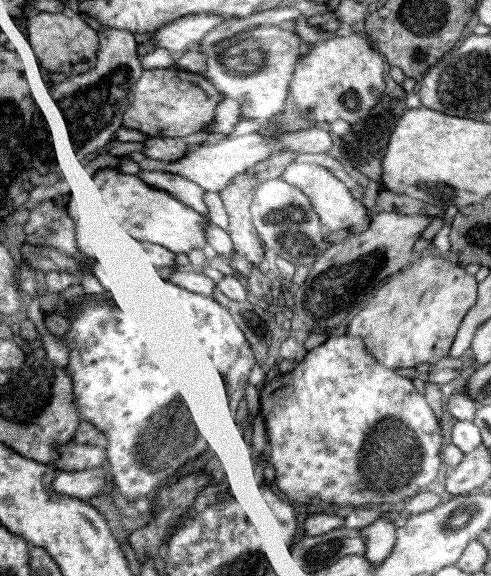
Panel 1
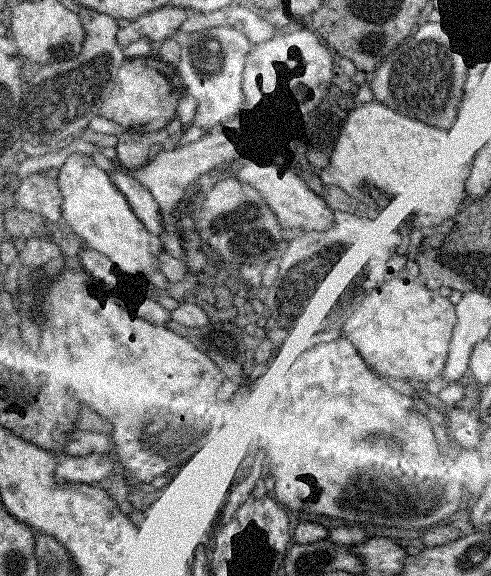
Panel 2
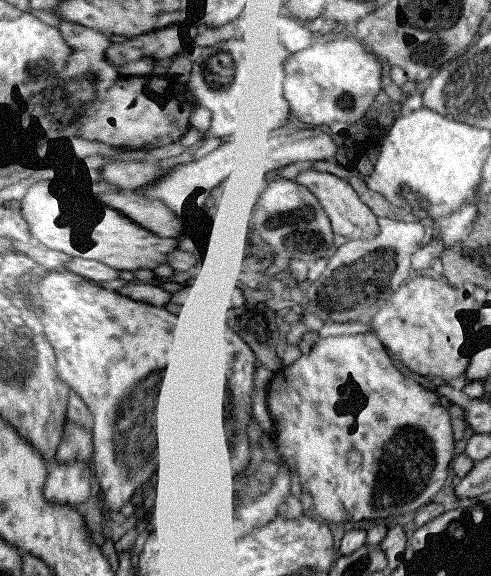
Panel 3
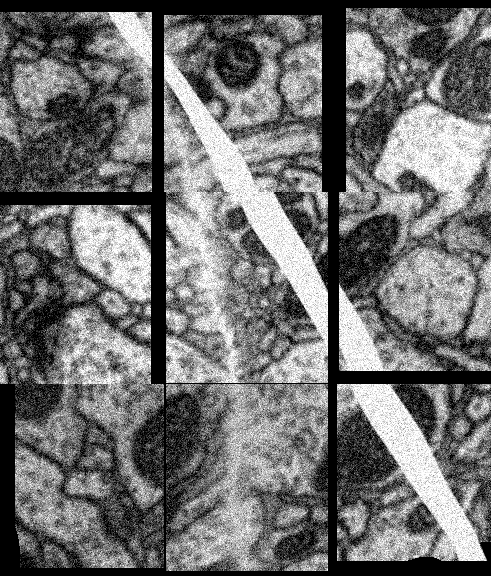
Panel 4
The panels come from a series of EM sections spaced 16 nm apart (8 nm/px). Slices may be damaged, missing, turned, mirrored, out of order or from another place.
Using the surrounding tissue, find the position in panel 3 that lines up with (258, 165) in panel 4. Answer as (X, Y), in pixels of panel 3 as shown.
(272, 171)

